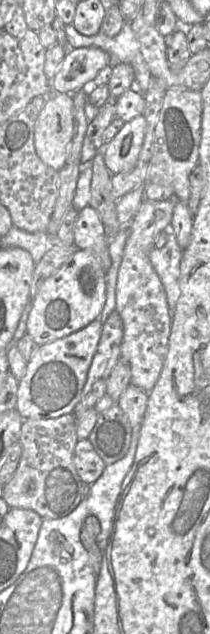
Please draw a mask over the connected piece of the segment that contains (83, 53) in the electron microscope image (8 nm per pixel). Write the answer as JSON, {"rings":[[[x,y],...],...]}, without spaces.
{"rings":[[[81,47],[67,49],[66,55],[56,75],[49,81],[50,89],[55,93],[71,93],[84,87],[97,87],[92,84],[97,73],[110,65],[109,54],[97,47]]]}

